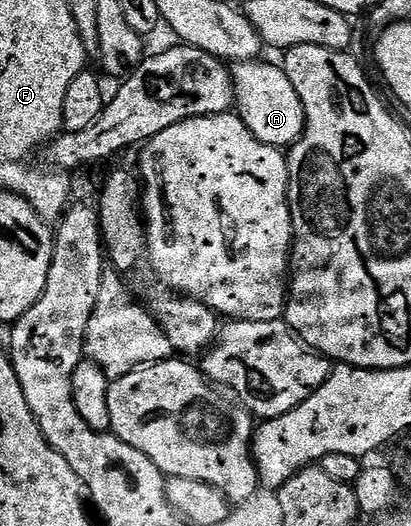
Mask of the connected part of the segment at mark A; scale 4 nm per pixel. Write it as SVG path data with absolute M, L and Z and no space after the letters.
M264 59L248 60L242 64L233 64L233 97L236 115L259 138L259 142L273 148L288 149L305 133L305 111L291 78L287 78L284 67L264 64Z

